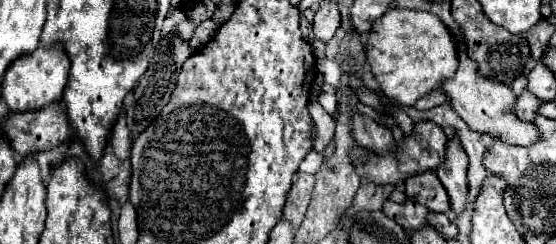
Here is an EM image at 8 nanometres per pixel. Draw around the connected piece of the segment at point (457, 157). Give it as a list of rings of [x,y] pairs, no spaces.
[[[452,136],[446,148],[446,164],[442,164],[442,168],[438,168],[436,174],[446,188],[456,214],[460,214],[466,204],[466,192],[468,192],[466,190],[466,166],[468,166],[468,156],[458,136]]]

